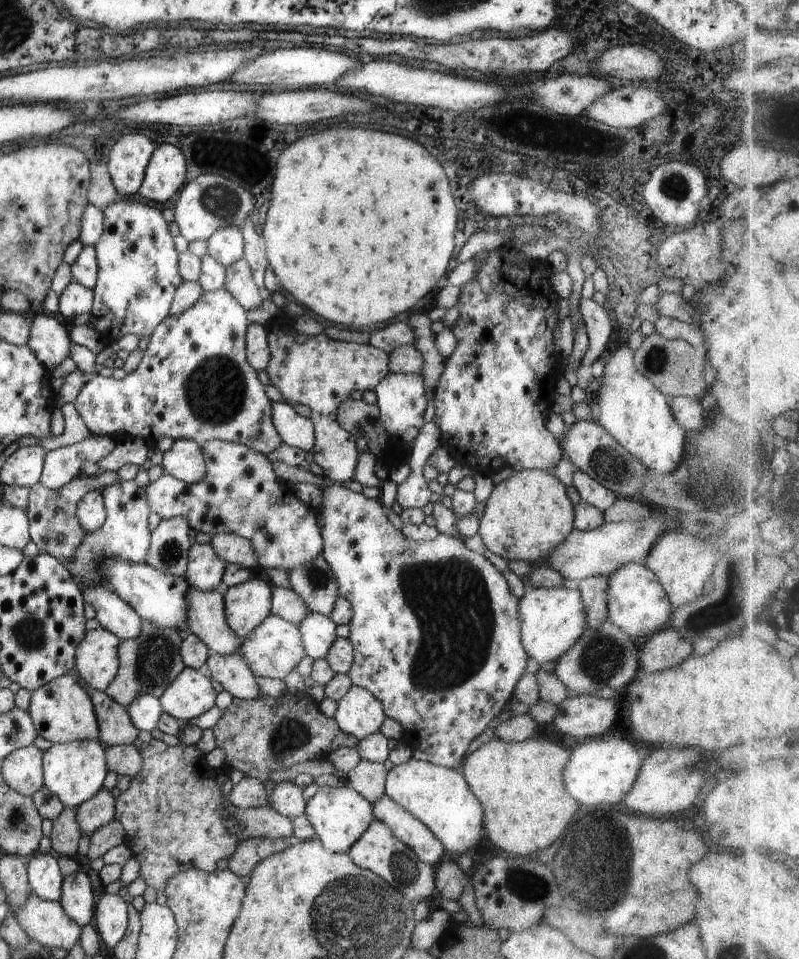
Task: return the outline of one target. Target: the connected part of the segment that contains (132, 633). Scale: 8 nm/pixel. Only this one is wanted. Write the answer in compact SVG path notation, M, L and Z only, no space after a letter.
M104 583L98 586L78 584L78 588L84 596L84 602L96 610L94 618L104 630L112 632L120 640L136 638L140 634L142 628L140 616Z

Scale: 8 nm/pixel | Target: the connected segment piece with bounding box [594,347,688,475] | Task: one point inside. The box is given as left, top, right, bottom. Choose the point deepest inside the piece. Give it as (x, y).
(638, 416)

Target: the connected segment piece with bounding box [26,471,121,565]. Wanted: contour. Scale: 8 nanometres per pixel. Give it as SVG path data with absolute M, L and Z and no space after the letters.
M104 471L100 472L98 476L76 476L68 484L64 484L62 488L58 489L46 488L39 482L29 487L30 498L28 498L26 514L29 520L30 540L36 544L40 553L54 556L56 560L60 560L65 565L70 564L70 560L76 556L76 550L82 544L86 533L74 514L78 502L88 491L101 491L110 484L116 484L118 480L121 478L116 471Z

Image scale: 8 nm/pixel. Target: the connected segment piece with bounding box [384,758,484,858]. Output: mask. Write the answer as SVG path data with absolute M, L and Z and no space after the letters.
M412 758L393 766L386 774L384 786L385 794L434 833L447 857L472 853L484 835L484 809L461 772Z

